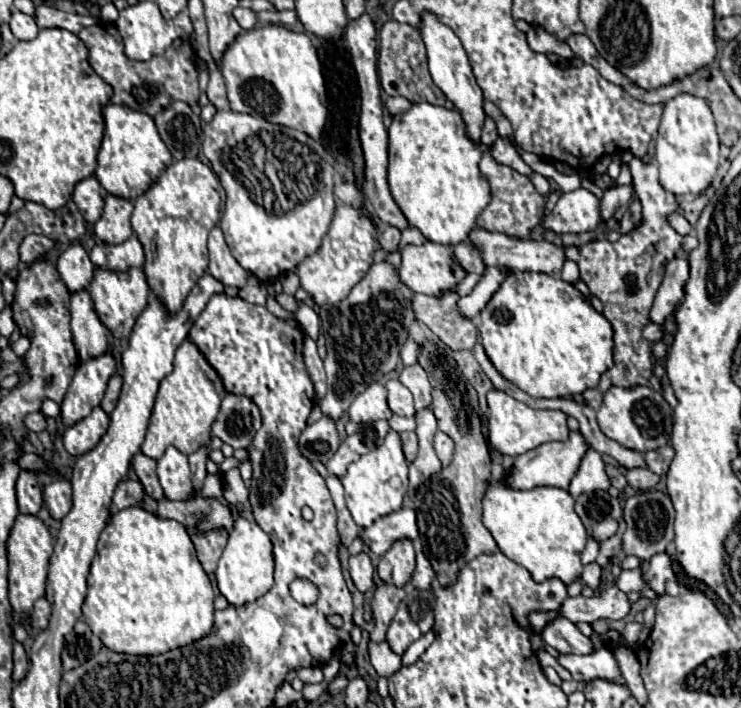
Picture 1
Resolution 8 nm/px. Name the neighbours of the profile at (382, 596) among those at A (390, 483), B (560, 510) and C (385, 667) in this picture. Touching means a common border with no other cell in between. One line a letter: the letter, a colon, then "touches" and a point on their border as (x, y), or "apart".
A: apart
B: apart
C: touches (376, 642)

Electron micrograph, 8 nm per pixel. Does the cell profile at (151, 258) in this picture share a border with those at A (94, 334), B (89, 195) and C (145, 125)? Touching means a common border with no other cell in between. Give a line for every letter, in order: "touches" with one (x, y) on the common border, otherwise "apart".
A: apart
B: apart
C: touches (154, 180)

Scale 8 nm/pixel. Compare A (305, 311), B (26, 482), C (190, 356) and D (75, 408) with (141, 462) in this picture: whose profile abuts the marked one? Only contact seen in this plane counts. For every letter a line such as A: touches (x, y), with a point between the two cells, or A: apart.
A: apart
B: apart
C: touches (147, 456)
D: apart

